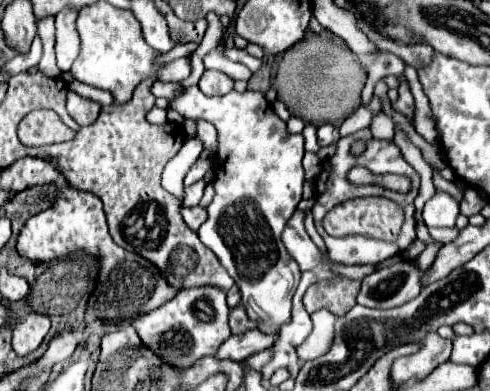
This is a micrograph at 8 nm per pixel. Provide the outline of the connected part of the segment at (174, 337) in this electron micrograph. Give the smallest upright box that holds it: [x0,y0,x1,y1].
[132,286,232,370]

